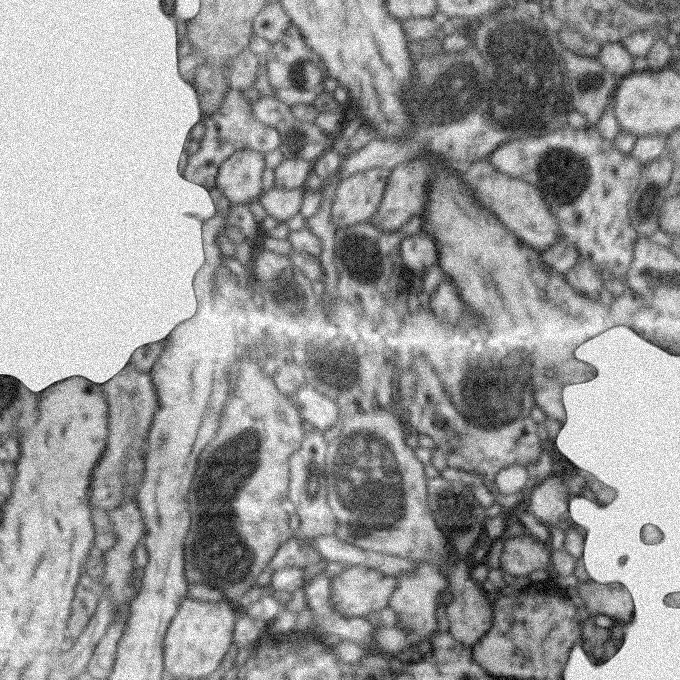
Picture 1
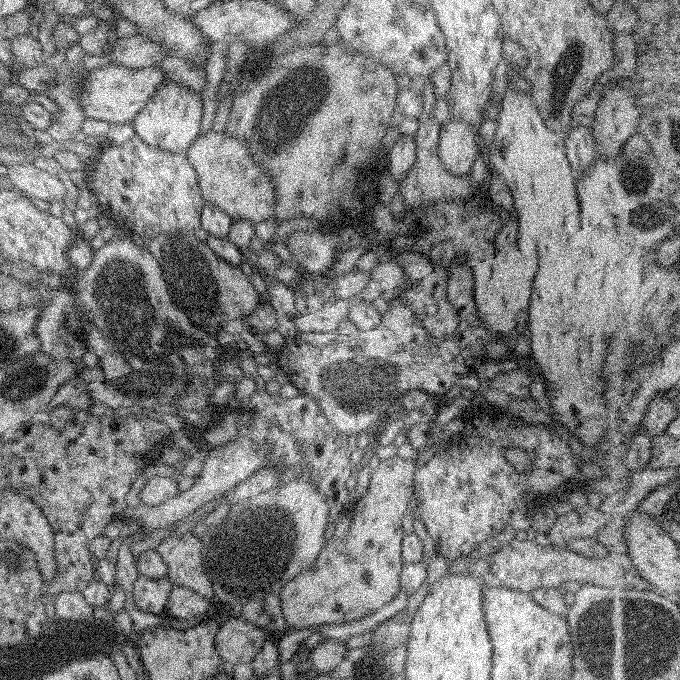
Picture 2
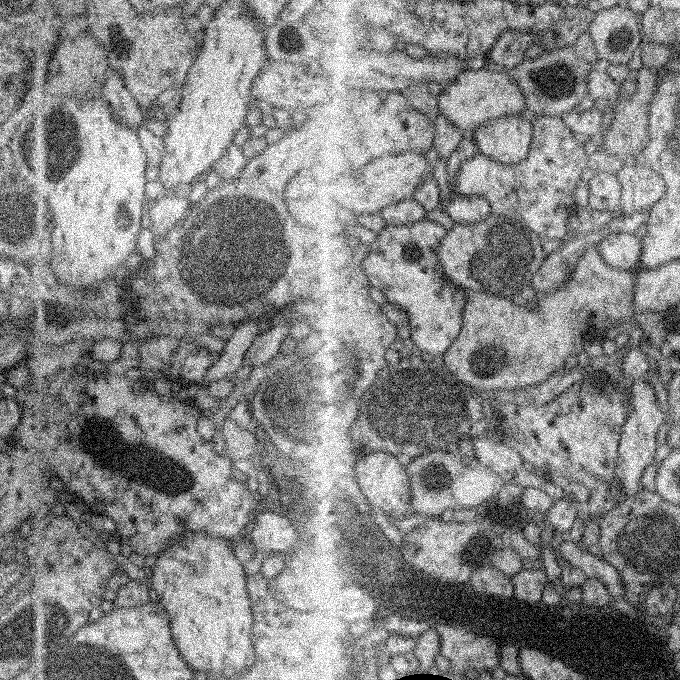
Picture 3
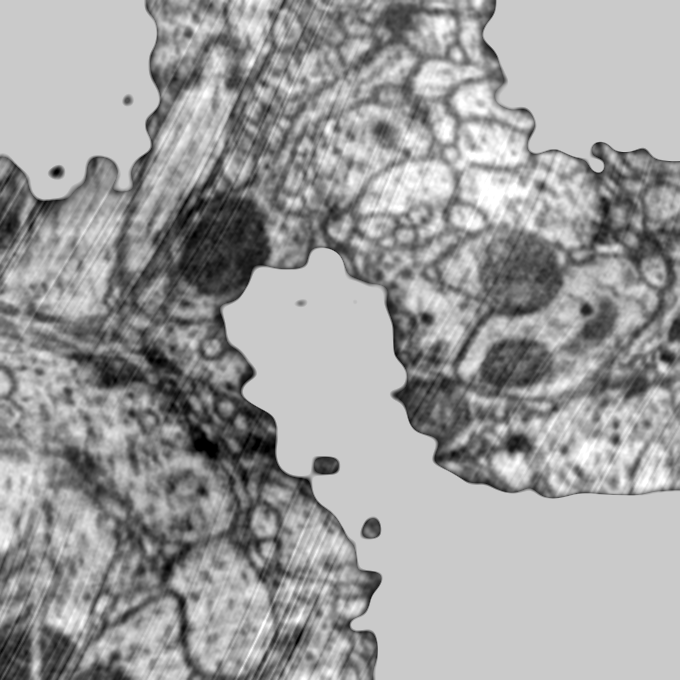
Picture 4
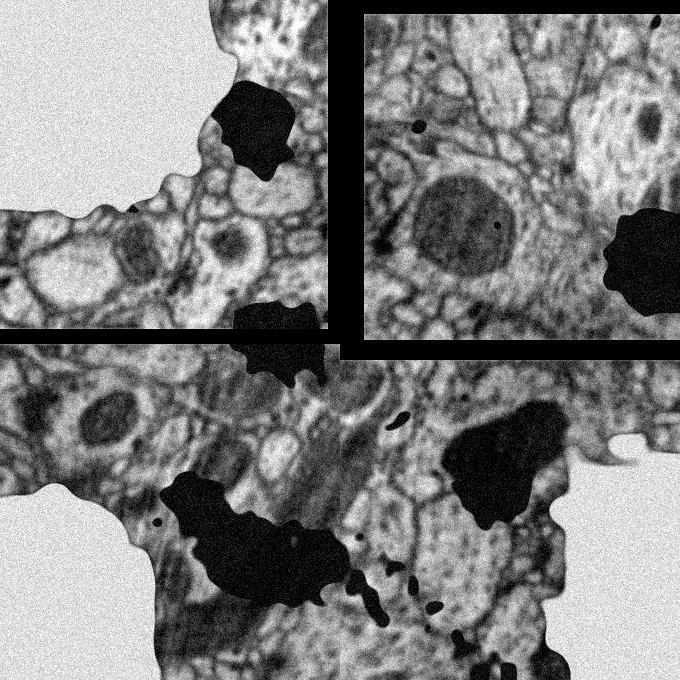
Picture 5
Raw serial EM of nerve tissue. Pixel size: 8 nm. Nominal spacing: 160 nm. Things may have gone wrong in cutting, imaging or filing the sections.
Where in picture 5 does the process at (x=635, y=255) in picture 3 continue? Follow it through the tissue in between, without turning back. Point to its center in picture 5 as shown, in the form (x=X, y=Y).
(x=52, y=220)

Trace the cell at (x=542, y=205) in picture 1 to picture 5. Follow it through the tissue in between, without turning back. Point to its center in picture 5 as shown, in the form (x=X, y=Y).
(x=272, y=191)

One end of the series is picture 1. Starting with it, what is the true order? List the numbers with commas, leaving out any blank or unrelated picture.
1, 2, 4, 3, 5

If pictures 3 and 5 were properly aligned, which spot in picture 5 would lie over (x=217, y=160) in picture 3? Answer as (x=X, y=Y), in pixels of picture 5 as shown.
(x=506, y=156)

